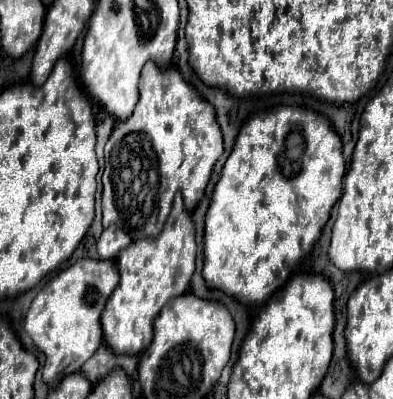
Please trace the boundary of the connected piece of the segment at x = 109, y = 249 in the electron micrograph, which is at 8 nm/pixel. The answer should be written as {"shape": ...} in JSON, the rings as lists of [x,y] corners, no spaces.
{"shape":[[[112,225],[112,227],[104,229],[104,233],[98,239],[98,255],[100,255],[100,259],[116,259],[116,255],[124,247],[128,247],[128,243],[132,243],[128,233],[124,233],[116,225]]]}

